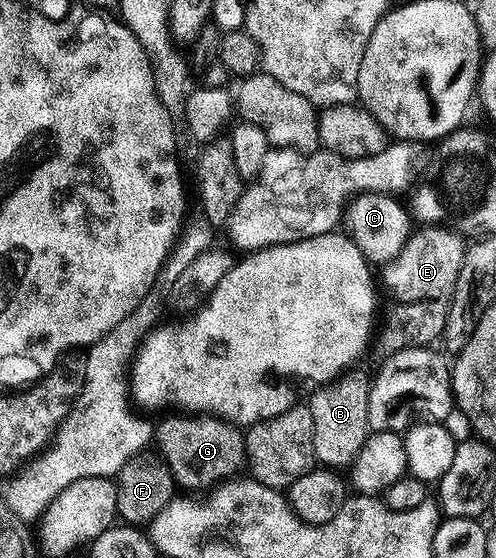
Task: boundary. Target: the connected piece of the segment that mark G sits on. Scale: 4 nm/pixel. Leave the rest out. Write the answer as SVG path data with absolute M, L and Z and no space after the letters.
M176 416L154 430L154 446L175 478L175 485L211 488L241 473L245 465L244 436L237 427L211 416Z

